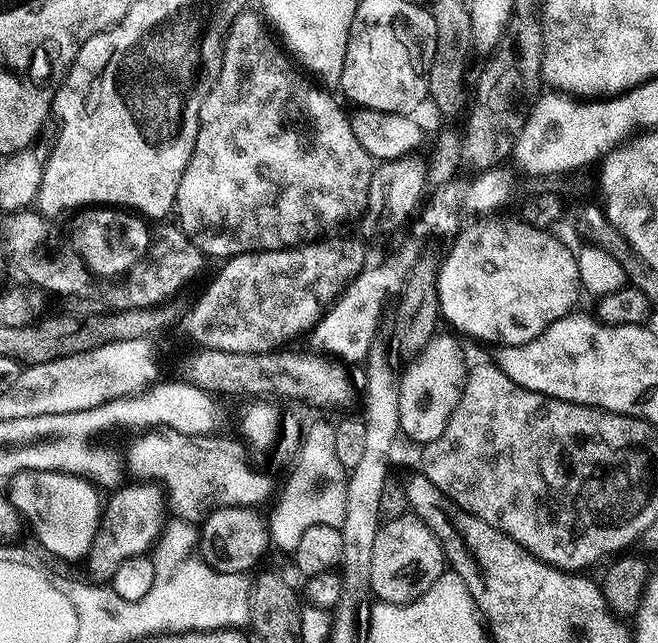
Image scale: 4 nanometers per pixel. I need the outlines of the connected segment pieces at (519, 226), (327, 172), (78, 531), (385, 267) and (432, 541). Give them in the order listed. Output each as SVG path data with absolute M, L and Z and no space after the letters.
M479 218L474 219L467 226L460 229L454 239L451 241L452 249L441 259L438 264L436 274L436 294L440 303L440 314L443 323L449 324L461 337L469 336L472 340L485 340L488 344L496 344L495 346L511 346L513 344L529 344L538 334L542 334L542 330L546 330L557 320L563 316L569 315L573 311L572 308L576 304L576 299L582 296L580 286L580 275L578 274L578 262L576 261L576 252L572 248L567 248L553 235L551 231L543 228L535 228L526 223L523 218L516 220L496 220L498 218Z
M251 10L239 12L228 27L228 34L224 37L222 70L218 74L216 85L204 99L204 105L200 111L198 138L194 142L190 162L178 182L178 194L174 209L175 219L186 234L186 238L190 238L190 242L194 242L194 246L198 246L198 250L208 258L212 258L212 256L227 258L241 256L247 252L273 252L279 248L297 248L302 243L311 242L331 233L335 229L332 228L335 224L344 224L351 216L356 216L359 212L361 215L368 207L368 194L372 190L374 159L362 148L361 143L354 136L349 113L344 113L340 109L341 101L339 99L336 101L332 97L331 91L325 90L319 83L313 82L303 71L300 73L292 69L292 64L288 61L289 53L281 47L277 37L269 31L265 21L259 15L257 16Z
M20 472L11 477L6 495L21 517L36 531L36 540L60 560L80 560L88 551L100 529L102 496L91 480L69 472Z
M400 248L389 260L381 264L365 267L332 301L323 317L320 332L320 344L329 348L333 357L339 358L345 365L352 366L355 360L364 362L368 357L371 344L378 337L380 315L384 312L384 303L388 299L399 297L408 279L409 272L418 263L416 252L412 248Z
M409 514L397 520L384 520L374 541L373 557L366 569L372 579L372 592L385 604L408 604L418 599L438 578L445 575L444 551L436 535L421 520Z

